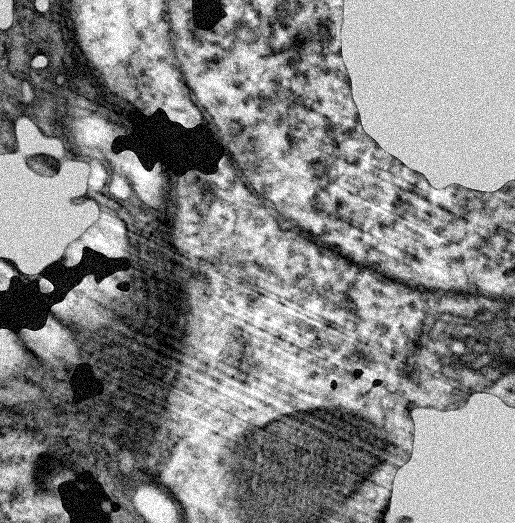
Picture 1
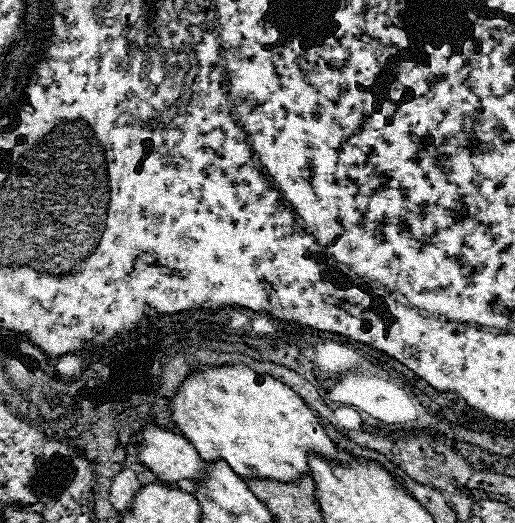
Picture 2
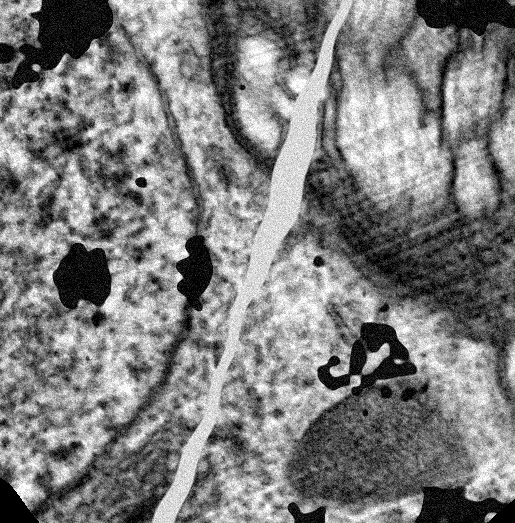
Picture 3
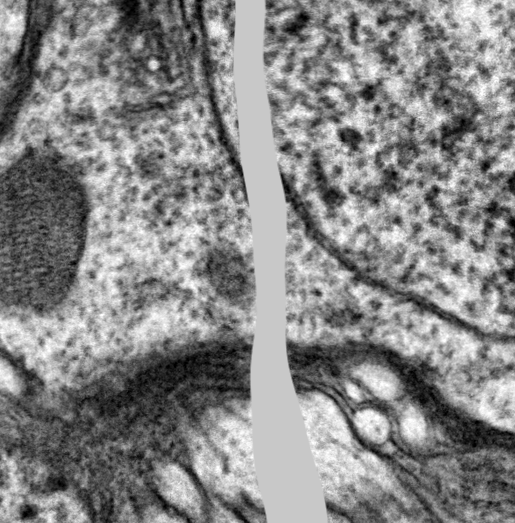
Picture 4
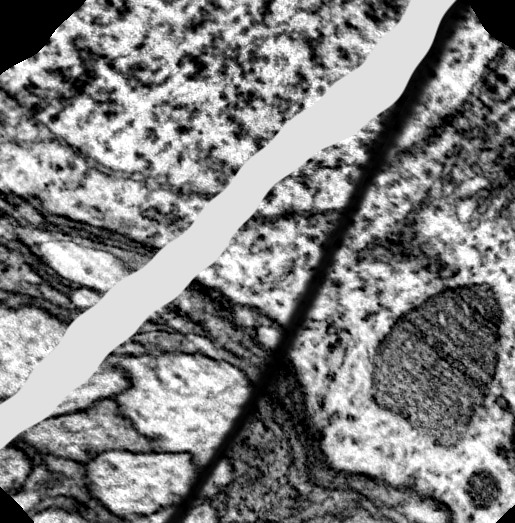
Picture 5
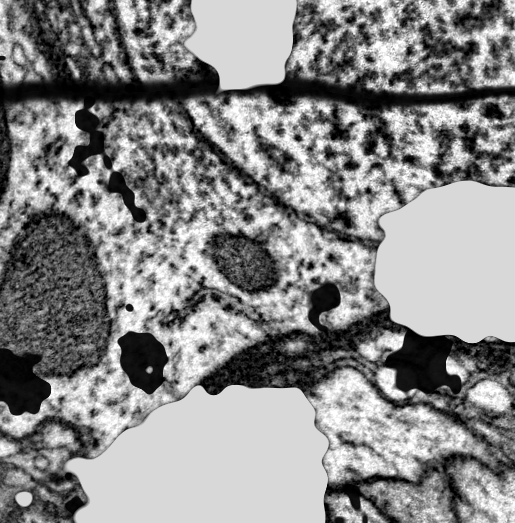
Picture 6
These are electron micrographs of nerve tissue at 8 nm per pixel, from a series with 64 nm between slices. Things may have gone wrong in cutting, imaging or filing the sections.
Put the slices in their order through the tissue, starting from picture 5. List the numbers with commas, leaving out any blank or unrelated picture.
5, 2, 3, 1, 4, 6

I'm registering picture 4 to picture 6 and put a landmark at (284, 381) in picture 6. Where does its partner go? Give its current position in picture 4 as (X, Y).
(220, 396)

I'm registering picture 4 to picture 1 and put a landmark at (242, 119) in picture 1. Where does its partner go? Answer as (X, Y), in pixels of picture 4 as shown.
(420, 268)

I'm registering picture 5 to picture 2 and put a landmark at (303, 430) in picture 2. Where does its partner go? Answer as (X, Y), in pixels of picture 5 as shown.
(139, 371)

